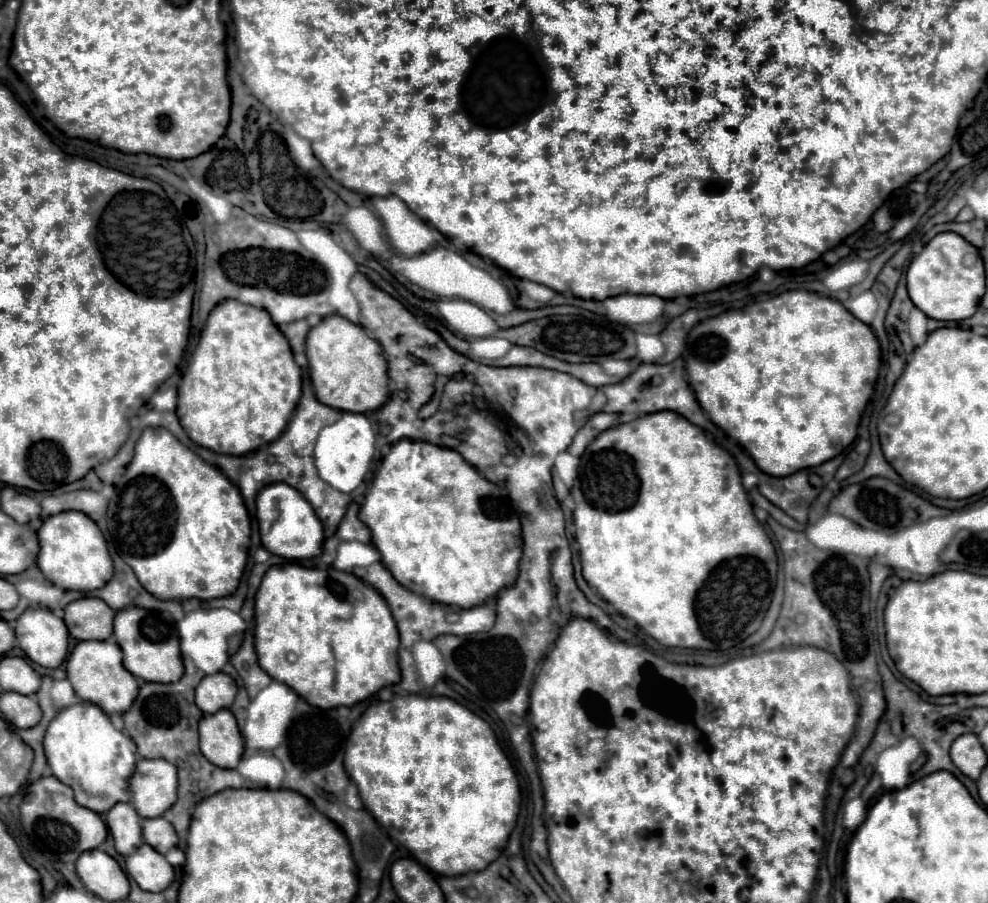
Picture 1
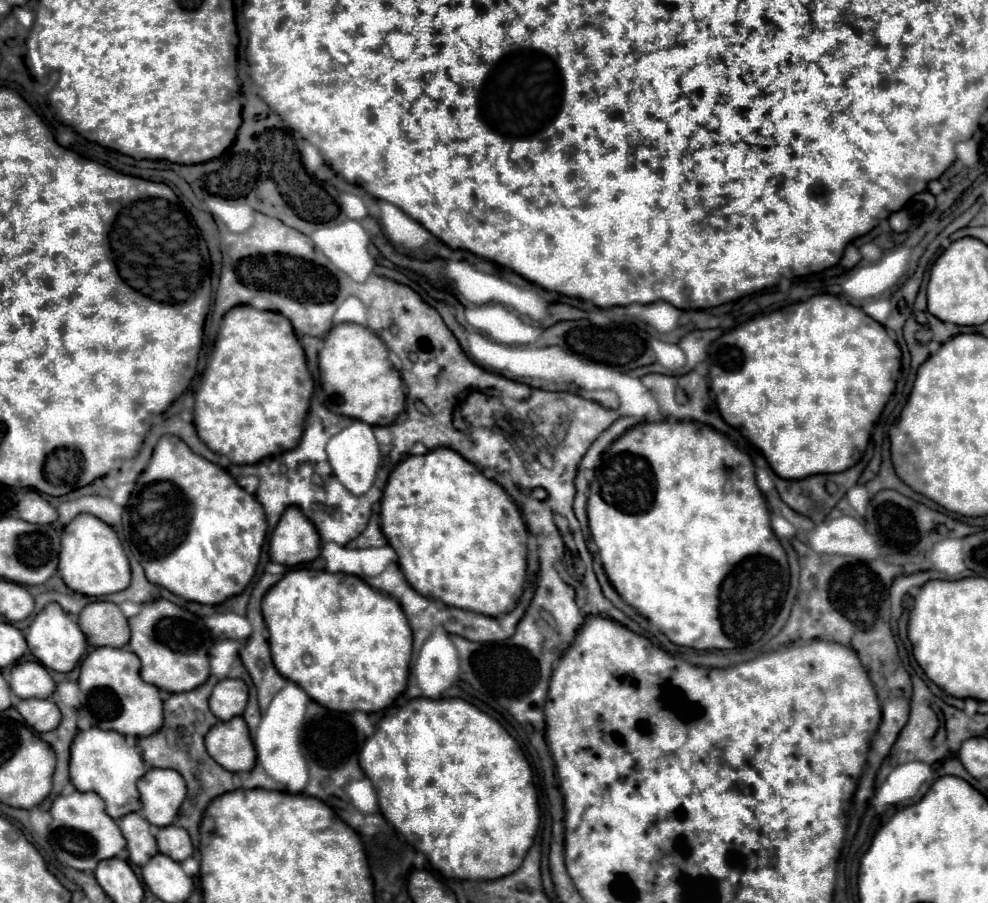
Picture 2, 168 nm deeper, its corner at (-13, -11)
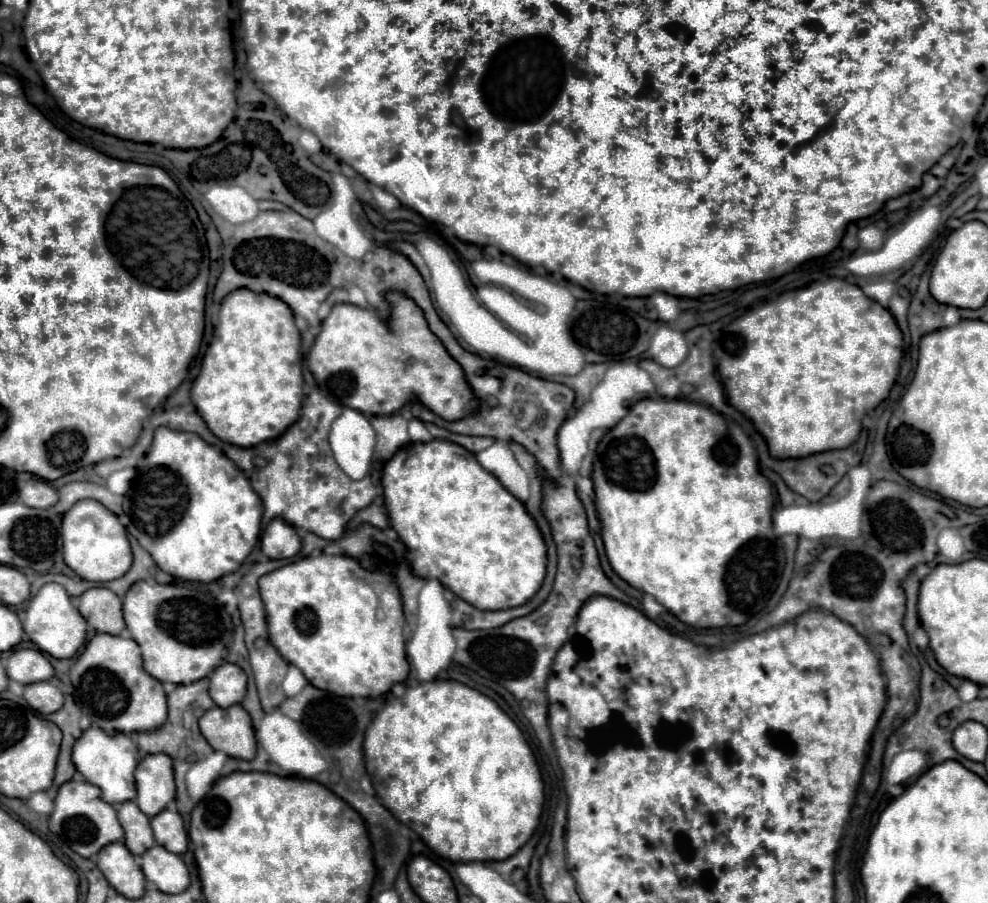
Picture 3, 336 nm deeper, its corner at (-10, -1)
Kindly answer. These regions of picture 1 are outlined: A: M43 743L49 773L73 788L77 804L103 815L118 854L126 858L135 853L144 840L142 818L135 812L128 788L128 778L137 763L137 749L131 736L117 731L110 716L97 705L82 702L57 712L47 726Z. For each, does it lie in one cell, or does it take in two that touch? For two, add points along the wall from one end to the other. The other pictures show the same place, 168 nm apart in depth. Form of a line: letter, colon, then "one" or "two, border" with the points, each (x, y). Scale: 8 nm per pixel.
A: two, border (131, 802), (116, 802), (102, 814)

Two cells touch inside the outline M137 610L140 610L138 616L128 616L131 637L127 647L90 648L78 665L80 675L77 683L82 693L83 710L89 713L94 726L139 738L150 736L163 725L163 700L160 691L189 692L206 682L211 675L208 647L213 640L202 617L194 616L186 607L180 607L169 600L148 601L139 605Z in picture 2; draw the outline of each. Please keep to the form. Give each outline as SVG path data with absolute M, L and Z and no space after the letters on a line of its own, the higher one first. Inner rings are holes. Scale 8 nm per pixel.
M165 599L148 601L146 604L139 605L137 610L140 610L138 616L134 616L134 618L131 615L128 616L131 637L127 647L140 660L142 680L156 686L159 691L169 693L189 692L202 686L211 675L208 647L213 641L203 618L198 618L190 613L186 607L180 607Z
M93 647L88 650L81 663L78 665L80 675L78 687L82 693L83 710L91 717L91 722L102 730L119 732L124 736L150 736L163 725L163 700L156 686L144 682L140 676L141 663L138 656L129 650L129 647L110 648Z

